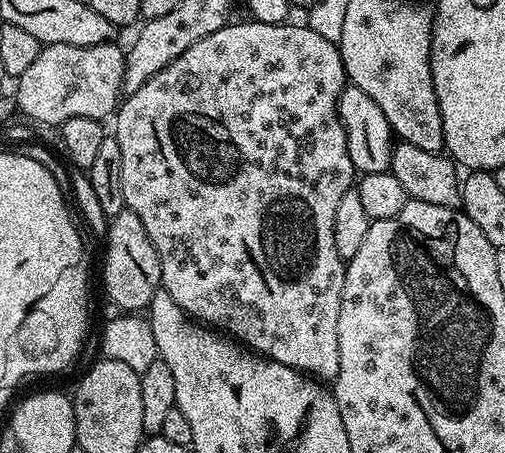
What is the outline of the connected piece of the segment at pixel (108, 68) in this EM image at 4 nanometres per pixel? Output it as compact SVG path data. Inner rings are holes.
M115 43L93 47L44 45L25 75L17 78L18 112L52 127L78 117L103 121L110 118L120 104L124 75L125 53Z

